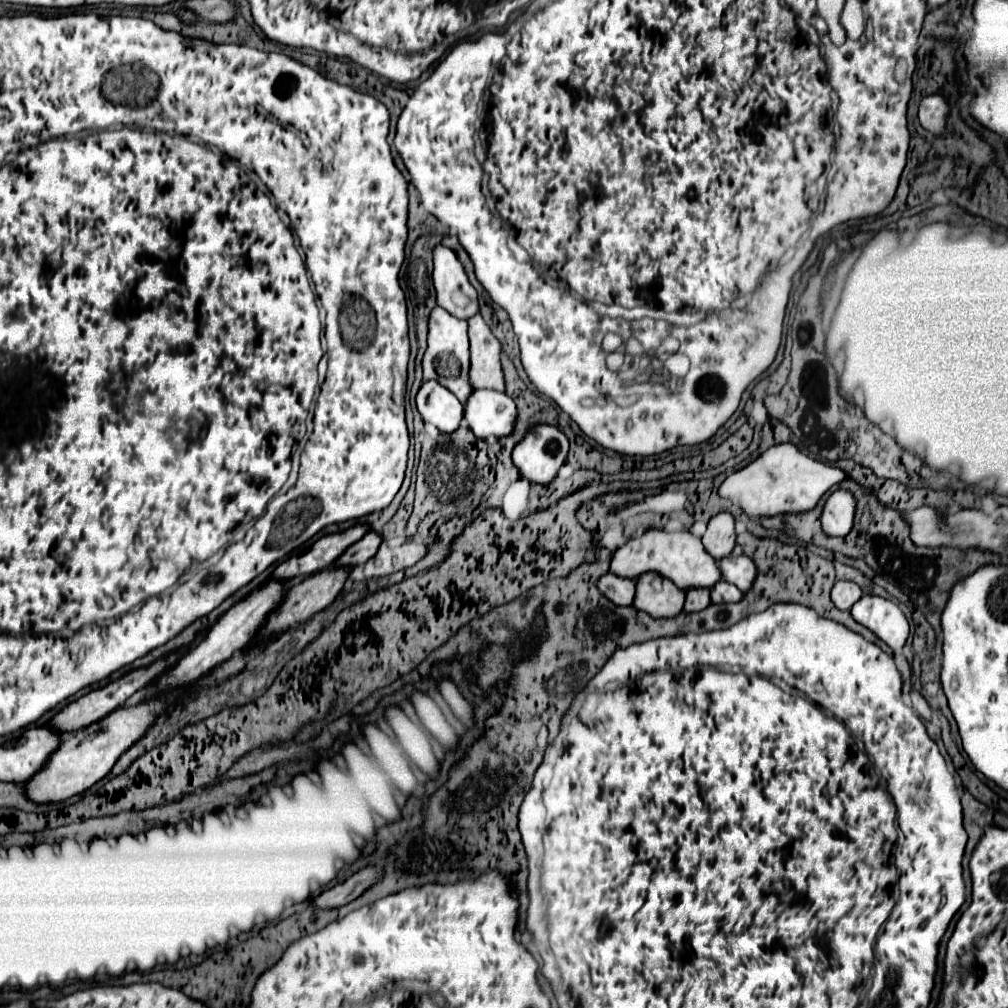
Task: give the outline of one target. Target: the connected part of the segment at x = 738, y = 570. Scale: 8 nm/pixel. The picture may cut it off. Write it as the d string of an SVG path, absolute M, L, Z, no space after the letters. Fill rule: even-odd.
M728 555L726 559L718 561L718 567L722 571L722 579L736 585L742 593L750 589L754 575L756 575L756 567L752 563L750 557L746 555Z

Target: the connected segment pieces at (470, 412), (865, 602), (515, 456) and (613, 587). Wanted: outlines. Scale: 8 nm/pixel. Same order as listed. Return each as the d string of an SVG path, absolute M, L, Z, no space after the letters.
M476 389L466 399L464 417L478 437L504 437L512 431L516 419L516 405L514 401L500 391L490 389Z
M864 595L854 603L850 613L860 625L876 633L892 651L902 651L908 639L908 621L894 601Z
M538 423L522 437L522 441L516 443L516 447L512 451L512 463L530 481L534 481L534 483L548 481L550 483L556 477L558 467L566 461L566 453L568 453L568 437L558 427L554 427L550 423Z
M604 573L598 579L598 589L606 599L610 599L616 605L632 605L634 581L630 581L630 579L622 579L618 575Z

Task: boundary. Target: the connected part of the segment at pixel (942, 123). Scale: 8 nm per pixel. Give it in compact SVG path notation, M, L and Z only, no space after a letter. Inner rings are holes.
M930 95L920 101L918 119L924 129L936 135L946 133L946 115L948 115L948 105L942 95Z

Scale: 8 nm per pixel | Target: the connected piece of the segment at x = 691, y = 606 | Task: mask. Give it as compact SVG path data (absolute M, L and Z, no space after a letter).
M692 587L686 591L686 601L684 601L684 611L692 613L692 611L702 611L704 607L710 605L710 591L704 587Z

